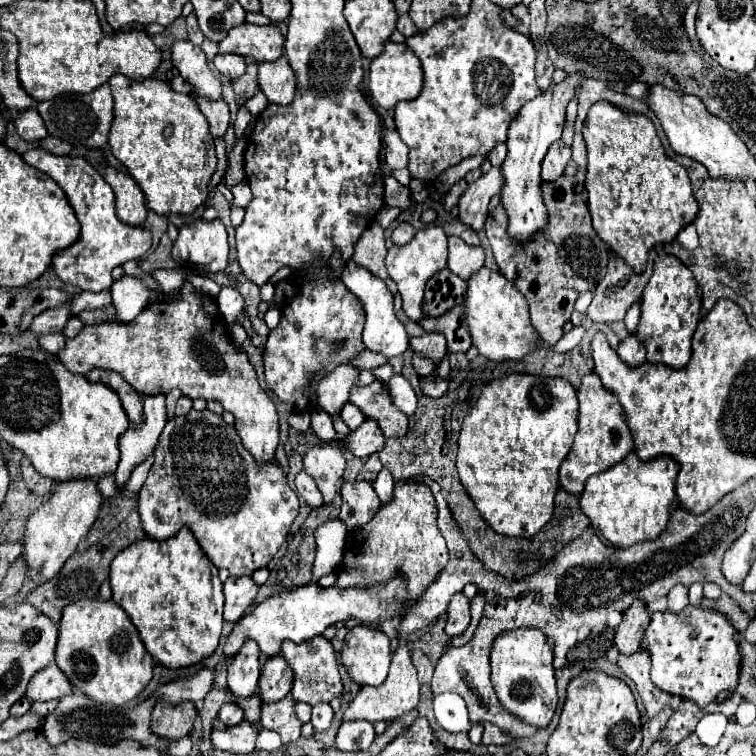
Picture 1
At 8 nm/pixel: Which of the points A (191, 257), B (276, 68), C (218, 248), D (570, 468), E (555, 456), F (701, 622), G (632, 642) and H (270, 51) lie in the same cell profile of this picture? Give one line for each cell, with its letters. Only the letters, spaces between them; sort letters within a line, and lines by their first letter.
A C
B
D
E
F
G
H

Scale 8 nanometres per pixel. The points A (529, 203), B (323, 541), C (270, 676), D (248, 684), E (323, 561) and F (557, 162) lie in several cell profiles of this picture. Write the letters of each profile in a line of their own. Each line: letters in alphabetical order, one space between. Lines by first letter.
A
B E
C
D
F

